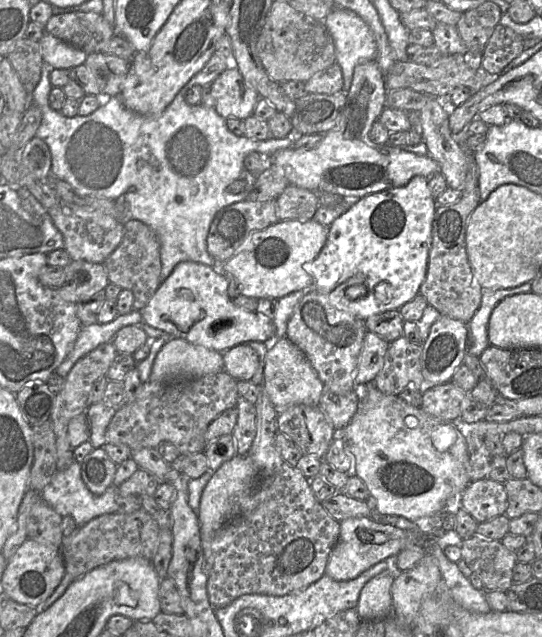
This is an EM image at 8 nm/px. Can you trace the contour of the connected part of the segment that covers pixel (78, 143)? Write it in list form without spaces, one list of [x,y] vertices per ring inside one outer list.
[[[214,52],[208,62],[204,67],[196,73],[176,94],[172,102],[165,108],[165,110],[158,116],[148,117],[136,112],[129,110],[122,102],[119,95],[111,96],[109,101],[103,105],[99,106],[93,113],[88,116],[79,116],[75,117],[65,117],[60,111],[55,111],[51,109],[48,103],[49,93],[52,89],[50,83],[49,74],[52,70],[52,67],[47,63],[42,63],[41,76],[40,80],[31,94],[32,102],[35,103],[42,113],[42,121],[39,128],[36,131],[35,136],[42,139],[48,146],[51,154],[51,174],[68,184],[70,184],[74,190],[81,195],[91,195],[101,198],[107,198],[111,200],[122,198],[125,200],[128,207],[128,217],[142,221],[148,225],[157,235],[160,242],[160,252],[161,252],[161,282],[165,280],[173,271],[174,267],[183,261],[193,261],[199,262],[208,266],[213,267],[216,263],[216,260],[209,254],[207,250],[207,235],[211,225],[211,222],[215,215],[224,207],[227,207],[231,204],[237,203],[239,201],[247,199],[247,195],[251,188],[248,185],[244,188],[244,191],[240,193],[231,193],[227,190],[228,186],[239,178],[241,172],[244,169],[244,158],[250,152],[258,152],[269,157],[276,152],[292,147],[293,145],[293,136],[287,136],[285,138],[273,138],[270,137],[266,140],[253,140],[250,138],[234,135],[226,125],[226,119],[221,117],[213,107],[204,107],[201,104],[190,105],[185,101],[186,92],[194,85],[204,86],[206,84],[212,84],[212,82],[225,70],[229,68],[237,68],[237,63],[232,56],[224,56],[220,52]]]

